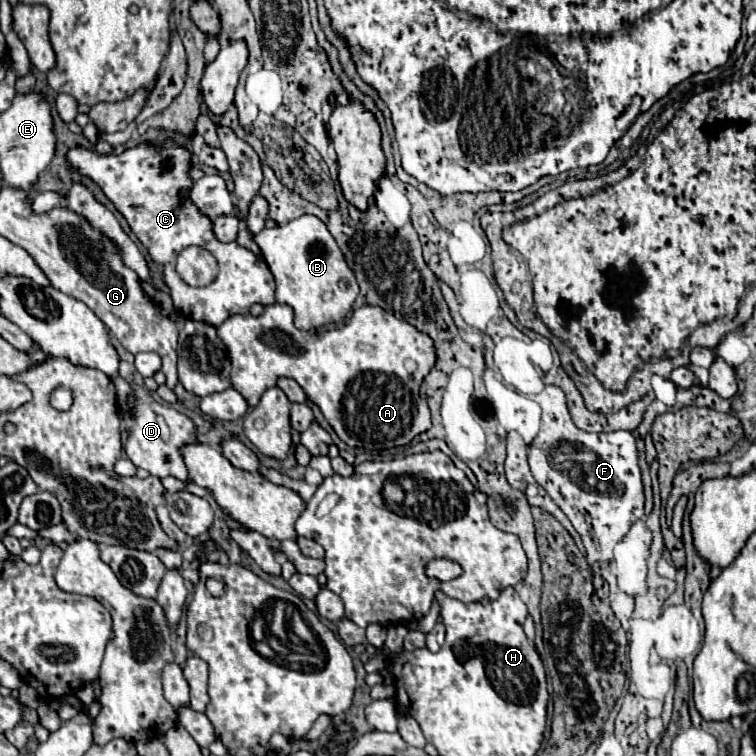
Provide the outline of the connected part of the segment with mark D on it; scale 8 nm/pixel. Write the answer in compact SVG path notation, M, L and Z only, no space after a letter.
M133 385L133 391L135 391L135 403L133 403L135 417L131 419L125 413L125 419L123 419L123 423L129 431L129 439L125 443L125 451L127 451L129 459L133 461L135 467L143 467L159 479L163 479L167 475L173 475L181 481L189 481L187 467L183 463L179 447L183 447L185 443L199 443L195 439L191 419L187 419L183 413L175 411L173 407L163 407L163 405L155 403L145 387Z

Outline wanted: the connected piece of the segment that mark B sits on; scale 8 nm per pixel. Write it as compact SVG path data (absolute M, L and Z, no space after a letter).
M301 215L287 225L277 225L273 229L265 227L255 235L255 241L275 277L275 301L295 311L295 327L311 331L327 323L339 323L349 315L359 295L359 285L335 237L319 217Z

